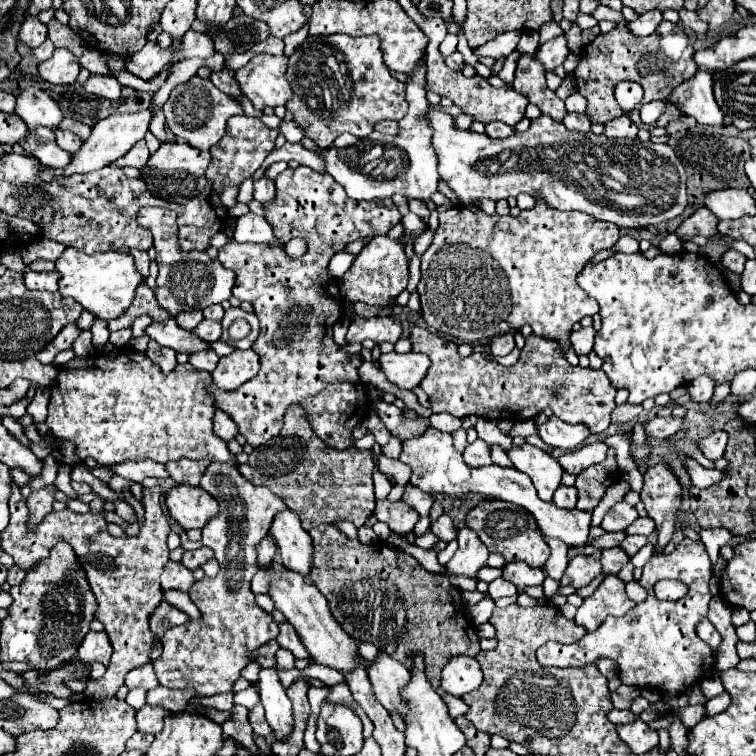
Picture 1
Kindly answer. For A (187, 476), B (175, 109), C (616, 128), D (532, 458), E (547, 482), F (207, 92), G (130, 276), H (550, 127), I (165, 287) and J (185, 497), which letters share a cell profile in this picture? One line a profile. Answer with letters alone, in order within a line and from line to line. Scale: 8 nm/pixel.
A
B F
C
D E
G
H
I
J

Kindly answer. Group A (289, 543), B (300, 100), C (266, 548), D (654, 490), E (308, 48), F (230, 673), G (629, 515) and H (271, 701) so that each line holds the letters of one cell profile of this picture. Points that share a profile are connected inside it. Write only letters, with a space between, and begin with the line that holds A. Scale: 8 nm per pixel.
A
B E
C
D
F
G
H

